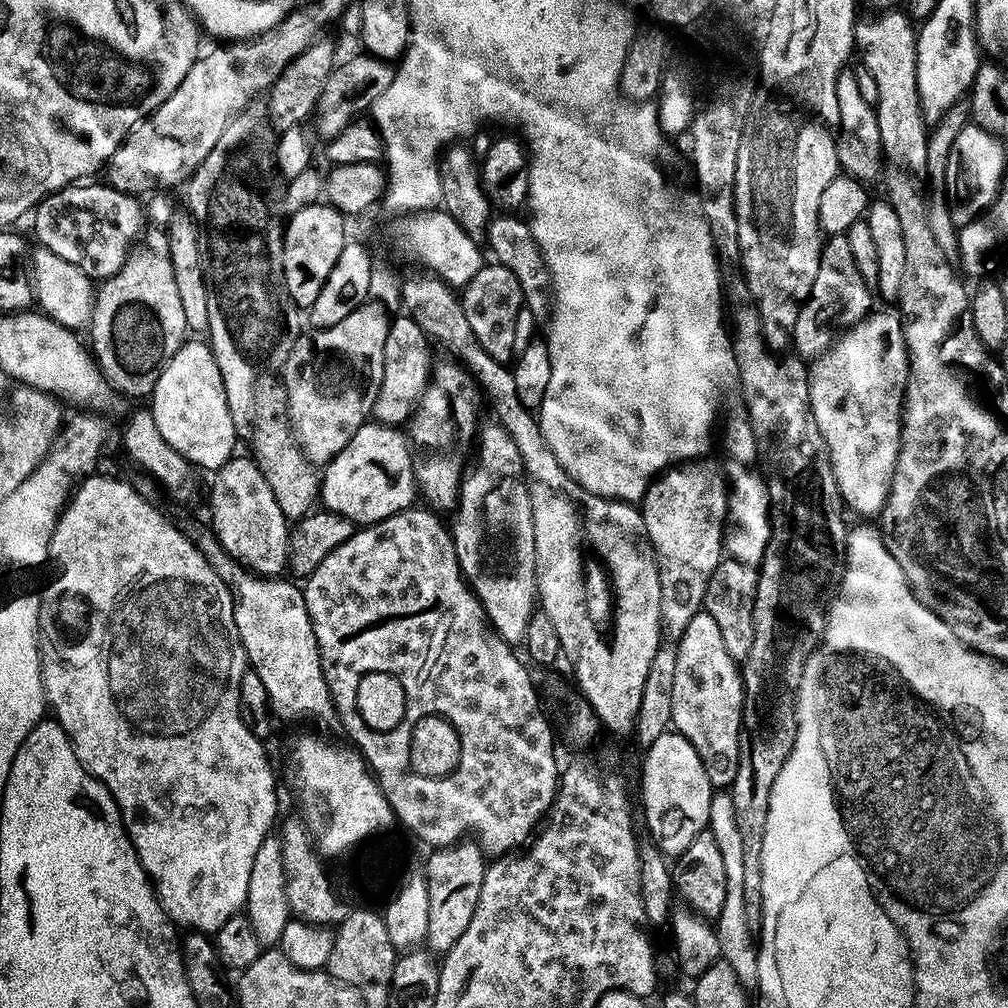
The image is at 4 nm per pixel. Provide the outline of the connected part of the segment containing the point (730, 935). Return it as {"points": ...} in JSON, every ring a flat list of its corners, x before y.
{"points":[[716,792,712,795,708,831,714,835,714,840,721,851,726,873,726,899,723,903,722,914,715,923,716,936,719,938,721,959,729,963,734,974,742,982,745,991,757,989,758,980,758,944,746,920,745,891,743,889,743,841,739,836,738,824,734,817,734,806,731,795,726,792]]}

